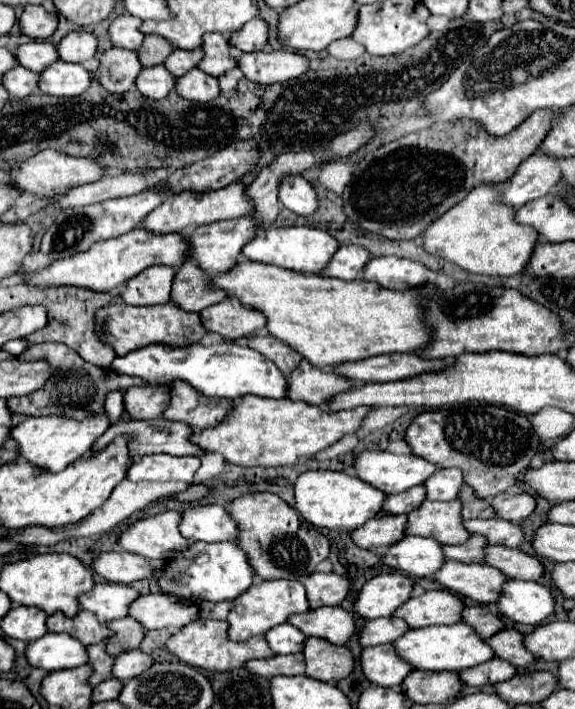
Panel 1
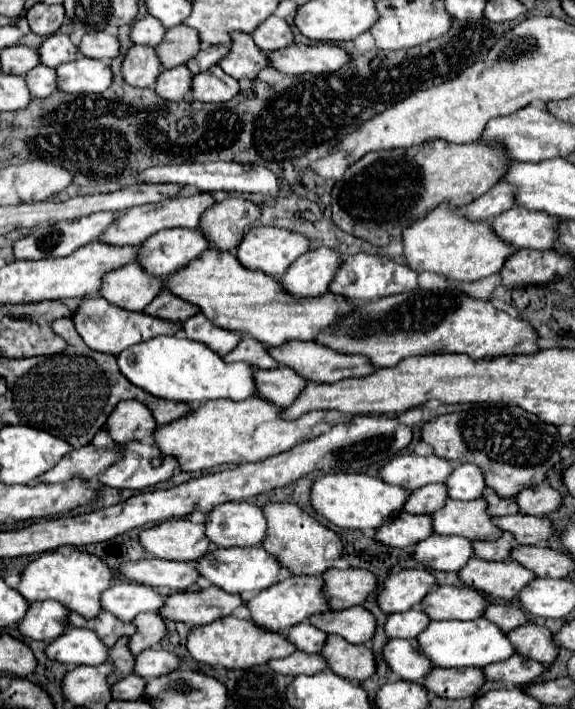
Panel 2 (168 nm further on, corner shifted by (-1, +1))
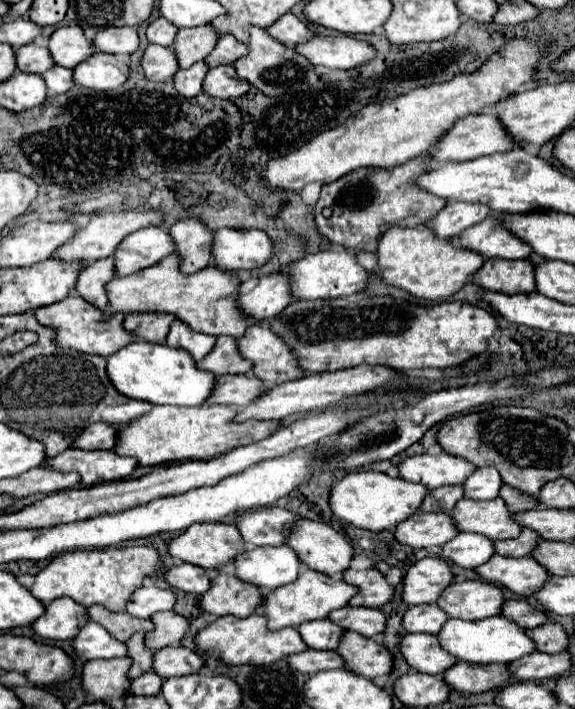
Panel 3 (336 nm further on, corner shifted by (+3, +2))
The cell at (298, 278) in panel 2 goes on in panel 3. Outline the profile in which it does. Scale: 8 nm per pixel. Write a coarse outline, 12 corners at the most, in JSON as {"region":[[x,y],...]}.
{"region":[[280,271],[246,279],[238,301],[246,315],[264,321],[294,299]]}

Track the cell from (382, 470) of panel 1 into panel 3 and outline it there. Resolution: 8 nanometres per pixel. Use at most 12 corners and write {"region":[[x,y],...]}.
{"region":[[414,455],[398,475],[428,489],[460,485],[476,467],[460,457]]}

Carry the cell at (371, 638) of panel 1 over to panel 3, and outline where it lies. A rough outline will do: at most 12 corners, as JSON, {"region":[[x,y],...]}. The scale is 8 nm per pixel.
{"region":[[436,603],[406,609],[408,633],[438,633],[448,615]]}

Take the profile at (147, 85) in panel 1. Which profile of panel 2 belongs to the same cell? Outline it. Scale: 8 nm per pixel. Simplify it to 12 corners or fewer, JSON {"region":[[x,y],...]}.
{"region":[[188,66],[162,70],[156,94],[184,100],[194,74]]}

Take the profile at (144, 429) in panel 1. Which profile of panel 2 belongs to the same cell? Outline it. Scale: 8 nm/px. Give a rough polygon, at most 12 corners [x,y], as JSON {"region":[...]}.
{"region":[[82,446],[36,482],[94,480],[120,454]]}

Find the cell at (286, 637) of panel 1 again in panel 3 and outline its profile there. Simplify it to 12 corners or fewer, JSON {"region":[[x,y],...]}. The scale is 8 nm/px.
{"region":[[328,619],[298,627],[310,649],[338,647],[342,629]]}

